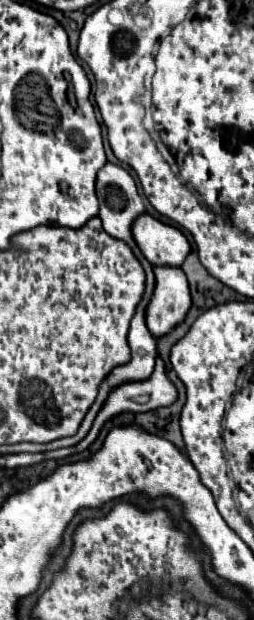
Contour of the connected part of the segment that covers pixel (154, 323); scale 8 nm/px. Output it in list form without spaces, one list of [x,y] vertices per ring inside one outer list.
[[[153,266],[155,290],[145,310],[145,322],[149,332],[159,338],[185,320],[191,306],[189,284],[181,268]]]

